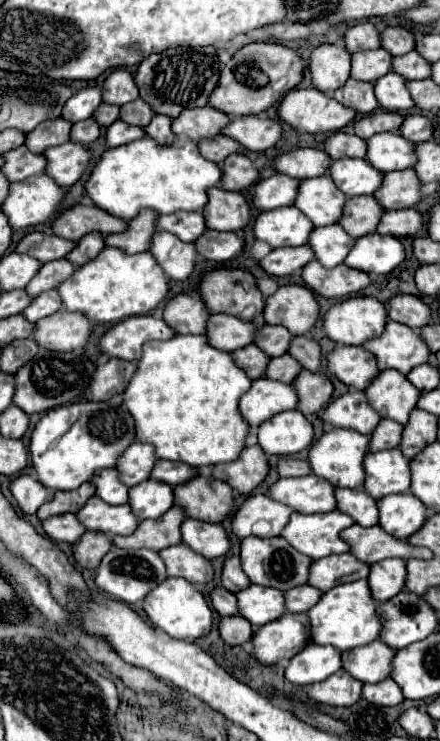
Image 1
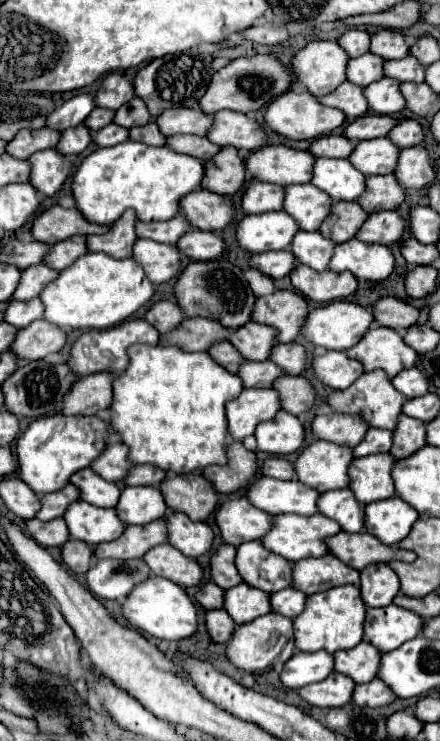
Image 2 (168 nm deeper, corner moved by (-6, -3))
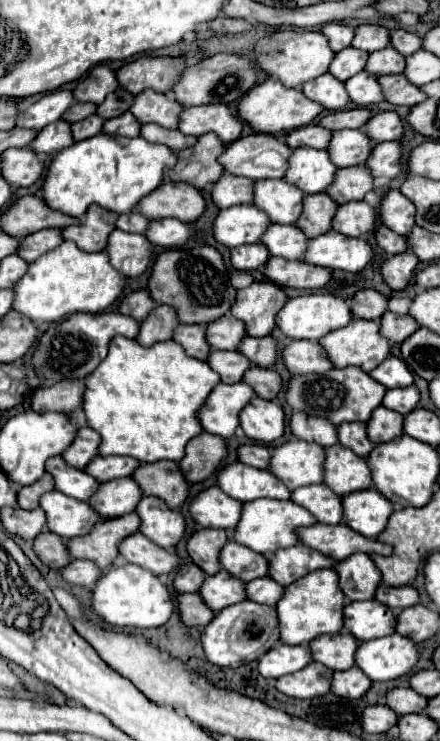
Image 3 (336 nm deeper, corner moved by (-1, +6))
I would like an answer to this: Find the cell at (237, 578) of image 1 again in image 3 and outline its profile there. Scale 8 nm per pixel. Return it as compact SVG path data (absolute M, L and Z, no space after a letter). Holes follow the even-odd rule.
M200 529L186 541L186 551L206 575L214 575L216 571L220 571L218 555L226 541L228 537L224 529Z

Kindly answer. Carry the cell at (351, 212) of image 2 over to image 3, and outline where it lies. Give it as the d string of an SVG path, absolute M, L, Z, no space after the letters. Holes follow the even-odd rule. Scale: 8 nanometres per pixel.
M326 193L306 195L302 201L302 213L294 225L306 237L322 235L330 229L330 223L332 223L336 209L338 209L338 205Z

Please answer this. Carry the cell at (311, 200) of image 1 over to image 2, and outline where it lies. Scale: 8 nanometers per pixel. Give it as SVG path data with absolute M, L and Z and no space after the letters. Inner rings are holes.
M313 184L285 186L283 210L295 216L301 230L319 230L323 220L329 216L331 206L331 196L327 196L327 192L315 188Z

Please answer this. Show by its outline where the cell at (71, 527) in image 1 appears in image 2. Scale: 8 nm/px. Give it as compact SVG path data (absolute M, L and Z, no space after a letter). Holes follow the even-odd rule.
M37 518L27 520L27 528L33 536L33 540L45 548L53 548L53 546L63 546L63 542L69 540L69 530L63 518L55 518L51 522L41 522Z

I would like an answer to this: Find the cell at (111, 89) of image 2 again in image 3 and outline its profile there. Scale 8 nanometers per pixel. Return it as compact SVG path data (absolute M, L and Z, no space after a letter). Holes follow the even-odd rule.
M96 65L88 71L88 75L76 85L74 99L76 101L90 101L100 105L108 93L114 93L118 89L116 75L110 67L106 65Z

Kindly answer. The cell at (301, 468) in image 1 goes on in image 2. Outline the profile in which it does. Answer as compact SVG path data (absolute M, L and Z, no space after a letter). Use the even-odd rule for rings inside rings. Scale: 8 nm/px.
M269 458L263 464L263 474L279 480L293 480L295 478L295 466L285 458Z

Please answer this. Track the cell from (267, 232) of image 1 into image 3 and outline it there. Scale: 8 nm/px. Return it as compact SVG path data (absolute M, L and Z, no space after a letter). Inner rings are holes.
M234 205L218 211L212 221L212 235L218 243L232 249L246 243L256 243L268 223L270 221L262 215L262 211L254 211L250 205Z

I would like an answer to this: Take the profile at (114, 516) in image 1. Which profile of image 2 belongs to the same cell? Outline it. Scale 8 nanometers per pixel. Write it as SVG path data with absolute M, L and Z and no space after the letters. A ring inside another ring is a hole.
M83 500L71 504L63 518L69 526L71 538L83 540L87 544L115 540L125 530L125 524L123 520L119 520L115 508L99 508Z

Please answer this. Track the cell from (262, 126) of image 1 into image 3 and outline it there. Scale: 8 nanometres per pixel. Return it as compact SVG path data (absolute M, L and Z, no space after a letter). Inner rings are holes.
M226 105L184 107L178 117L178 131L194 137L212 131L220 141L232 143L242 133L242 121Z

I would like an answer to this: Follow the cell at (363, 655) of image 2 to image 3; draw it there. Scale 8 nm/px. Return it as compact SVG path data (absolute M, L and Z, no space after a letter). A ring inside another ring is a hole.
M350 633L336 635L318 635L308 643L312 661L318 661L332 671L350 669L354 665L354 647L358 647L356 639Z

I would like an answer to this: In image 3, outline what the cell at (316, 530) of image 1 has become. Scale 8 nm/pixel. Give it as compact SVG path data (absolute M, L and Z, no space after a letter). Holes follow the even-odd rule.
M256 499L242 505L242 515L232 531L232 539L256 553L272 555L282 547L290 547L298 543L298 537L294 535L296 527L308 527L314 523L316 519L304 507L298 507L288 499Z

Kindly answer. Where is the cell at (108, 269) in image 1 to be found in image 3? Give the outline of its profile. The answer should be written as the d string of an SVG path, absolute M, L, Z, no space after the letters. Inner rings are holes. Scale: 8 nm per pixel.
M62 241L52 251L28 265L26 275L14 285L14 311L34 323L56 323L76 313L102 313L118 301L124 289L122 273L110 267L106 253L86 253L76 243Z

